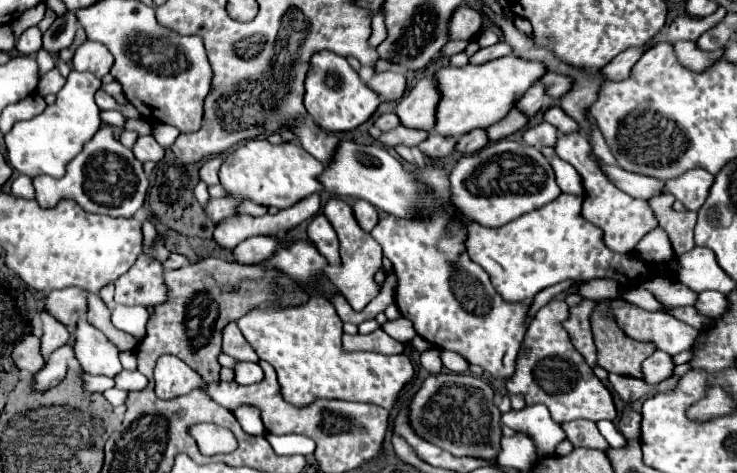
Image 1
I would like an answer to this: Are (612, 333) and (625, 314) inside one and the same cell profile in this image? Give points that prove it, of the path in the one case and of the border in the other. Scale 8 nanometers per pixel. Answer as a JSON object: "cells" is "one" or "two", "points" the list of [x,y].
{"cells":"two","points":[[612,300],[611,309],[622,330],[634,340],[653,343],[653,345],[657,346],[657,349]]}

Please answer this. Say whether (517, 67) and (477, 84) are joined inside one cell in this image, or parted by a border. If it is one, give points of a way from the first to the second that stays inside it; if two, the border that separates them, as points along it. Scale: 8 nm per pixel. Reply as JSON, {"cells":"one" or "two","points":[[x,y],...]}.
{"cells":"one","points":[[497,76]]}

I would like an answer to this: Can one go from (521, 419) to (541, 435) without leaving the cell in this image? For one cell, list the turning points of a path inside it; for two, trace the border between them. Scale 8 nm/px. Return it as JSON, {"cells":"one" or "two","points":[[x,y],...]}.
{"cells":"one","points":[[532,422]]}

